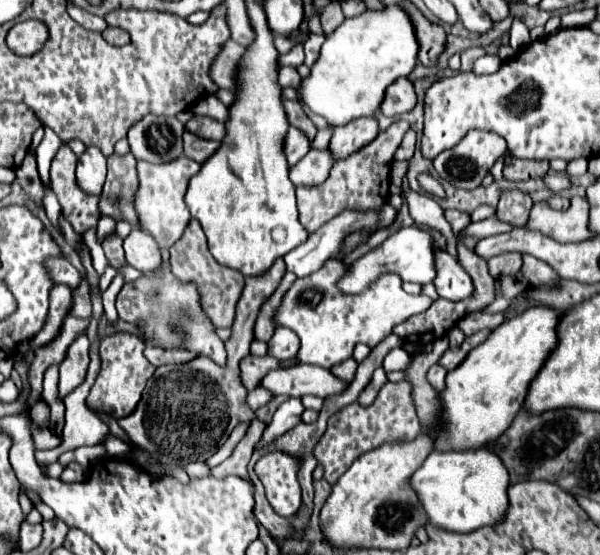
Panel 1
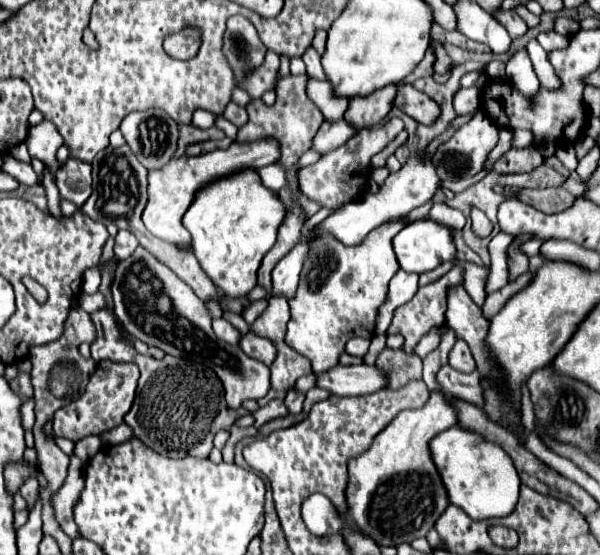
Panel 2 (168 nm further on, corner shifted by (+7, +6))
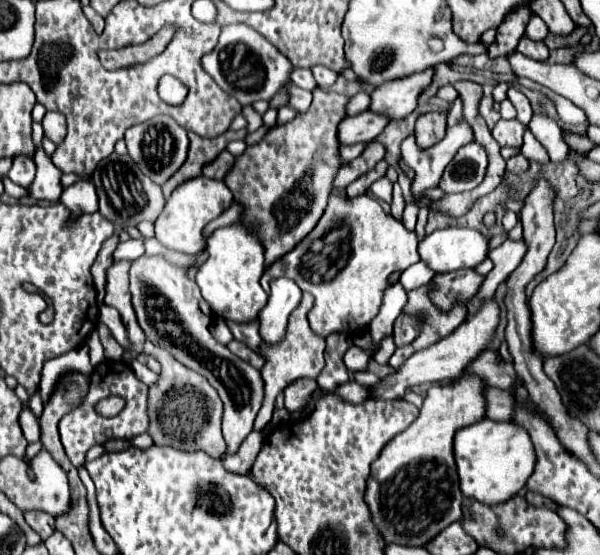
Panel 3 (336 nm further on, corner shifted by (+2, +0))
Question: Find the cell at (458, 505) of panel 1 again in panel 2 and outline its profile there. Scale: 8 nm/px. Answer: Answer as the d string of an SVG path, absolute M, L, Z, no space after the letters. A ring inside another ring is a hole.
M451 427L431 441L431 455L445 483L449 501L461 507L471 519L481 521L489 517L505 517L515 509L521 481L511 457L501 445L483 439L473 431Z

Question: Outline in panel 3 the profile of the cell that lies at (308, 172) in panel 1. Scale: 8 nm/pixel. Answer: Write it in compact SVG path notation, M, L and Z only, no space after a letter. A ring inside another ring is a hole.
M364 111L354 117L344 117L338 125L338 141L340 145L354 145L354 143L370 143L376 135L384 129L388 119L376 115L372 111Z

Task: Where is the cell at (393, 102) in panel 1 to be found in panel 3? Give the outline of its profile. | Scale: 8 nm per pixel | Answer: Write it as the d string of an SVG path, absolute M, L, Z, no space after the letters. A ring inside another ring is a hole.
M432 111L432 113L424 113L416 119L416 141L420 143L420 147L432 147L434 143L438 143L444 137L446 131L446 117L448 111Z

